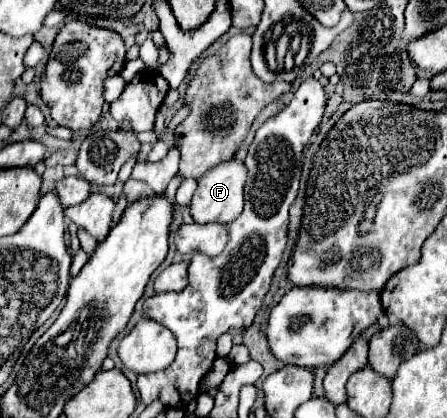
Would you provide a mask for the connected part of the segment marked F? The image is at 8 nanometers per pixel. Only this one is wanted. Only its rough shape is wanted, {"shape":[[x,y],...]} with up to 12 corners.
{"shape":[[229,159],[199,179],[197,223],[231,223],[243,211],[247,167]]}

